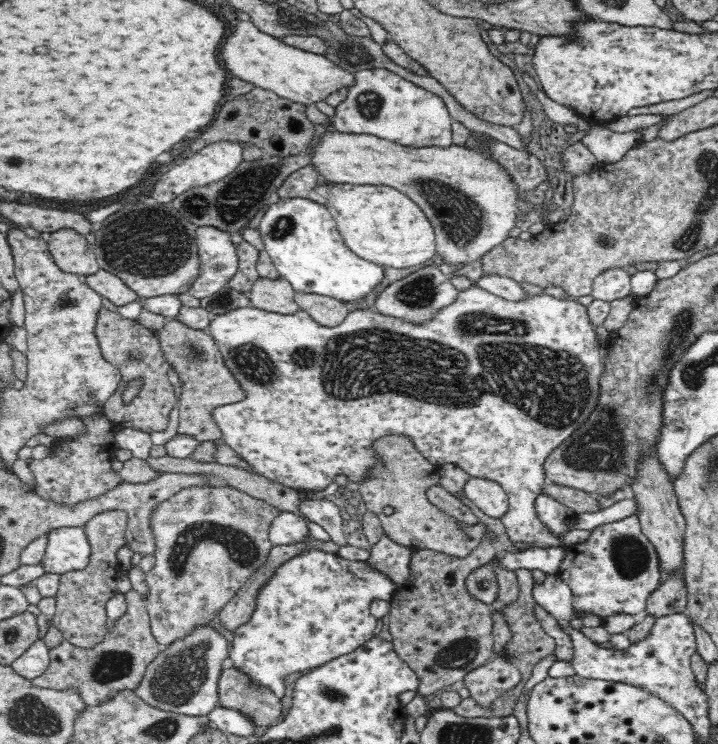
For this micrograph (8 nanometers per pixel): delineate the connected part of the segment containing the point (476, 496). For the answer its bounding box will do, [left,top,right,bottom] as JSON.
[464,476,508,518]

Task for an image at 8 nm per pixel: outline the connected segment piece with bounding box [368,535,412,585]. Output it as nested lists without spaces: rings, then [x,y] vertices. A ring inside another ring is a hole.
[[[383,535],[381,540],[371,548],[368,561],[372,567],[382,569],[386,575],[392,577],[397,585],[404,584],[410,578],[411,548],[406,549],[390,541]]]

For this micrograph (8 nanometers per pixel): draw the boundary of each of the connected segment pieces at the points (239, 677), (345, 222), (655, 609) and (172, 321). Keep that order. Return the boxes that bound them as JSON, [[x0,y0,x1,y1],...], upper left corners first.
[[218,666,282,726],[325,184,437,268],[645,566,688,618],[155,317,244,442]]

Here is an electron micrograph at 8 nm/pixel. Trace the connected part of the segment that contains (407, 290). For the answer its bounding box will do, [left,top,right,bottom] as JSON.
[374,264,458,323]

